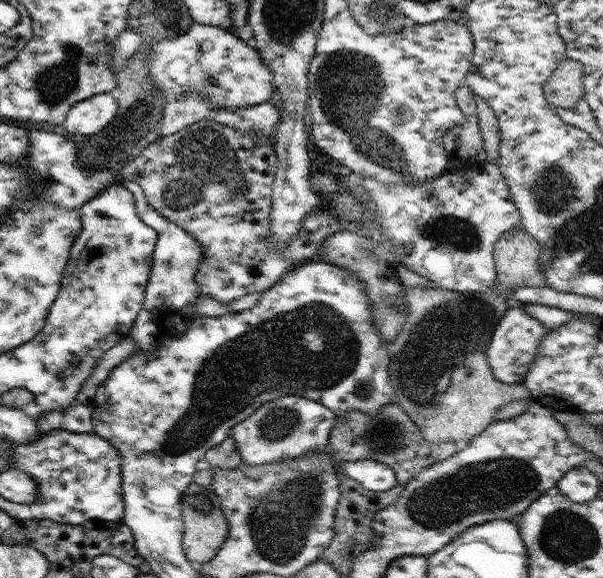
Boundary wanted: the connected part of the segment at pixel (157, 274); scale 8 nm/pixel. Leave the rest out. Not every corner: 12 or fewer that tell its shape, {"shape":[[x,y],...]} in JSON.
{"shape":[[146,202],[138,218],[158,233],[145,300],[128,335],[149,353],[198,315],[206,258],[192,234]]}

